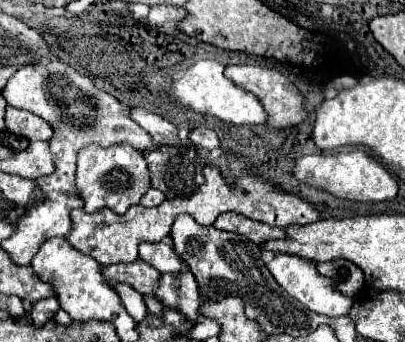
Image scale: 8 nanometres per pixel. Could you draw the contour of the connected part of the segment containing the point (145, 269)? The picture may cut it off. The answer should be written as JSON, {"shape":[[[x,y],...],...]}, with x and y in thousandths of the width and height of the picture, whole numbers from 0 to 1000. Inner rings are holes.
{"shape":[[[356,760],[321,766],[321,772],[257,778],[252,807],[272,842],[281,842],[286,830],[311,830],[351,860],[385,860],[390,819],[395,819],[390,789],[365,778]]]}

